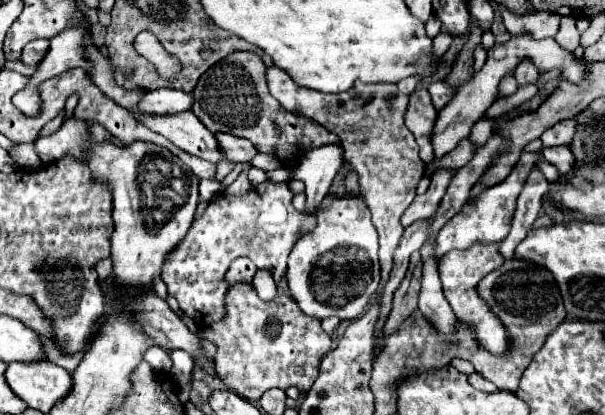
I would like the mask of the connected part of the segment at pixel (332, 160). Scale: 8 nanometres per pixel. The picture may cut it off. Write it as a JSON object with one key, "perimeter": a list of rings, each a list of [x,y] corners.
{"perimeter":[[[327,146],[327,148],[313,148],[301,156],[301,164],[297,168],[289,168],[291,178],[305,182],[305,212],[315,214],[321,206],[321,200],[327,196],[327,188],[333,182],[333,176],[341,170],[343,164],[343,148],[341,146]]]}

